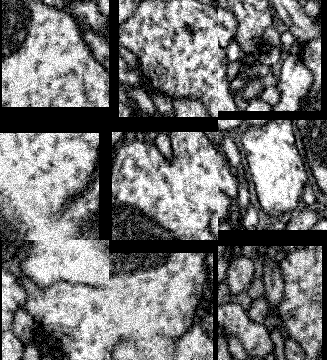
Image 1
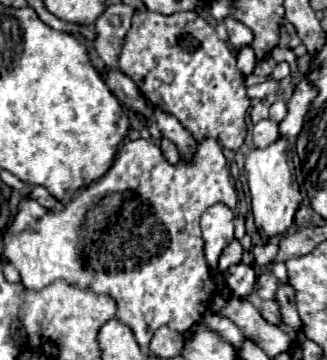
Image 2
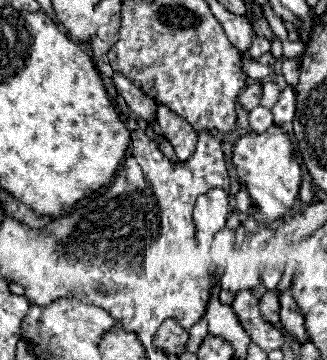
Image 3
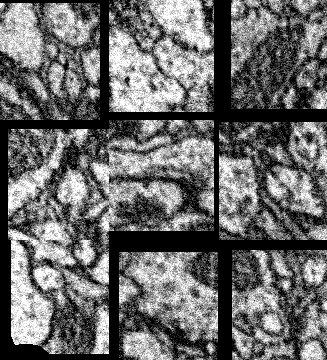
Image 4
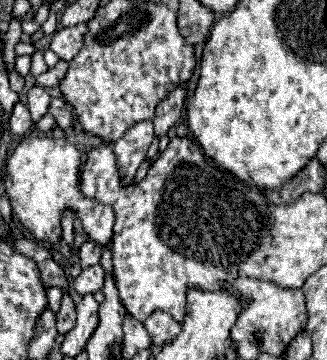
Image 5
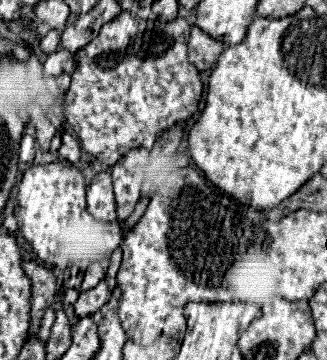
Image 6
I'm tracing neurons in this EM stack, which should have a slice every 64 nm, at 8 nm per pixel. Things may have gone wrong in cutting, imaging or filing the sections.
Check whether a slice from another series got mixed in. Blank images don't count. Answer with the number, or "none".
4

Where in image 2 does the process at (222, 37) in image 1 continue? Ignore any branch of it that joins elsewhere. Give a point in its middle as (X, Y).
(240, 35)

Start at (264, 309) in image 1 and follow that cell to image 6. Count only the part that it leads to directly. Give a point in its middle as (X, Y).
(60, 335)

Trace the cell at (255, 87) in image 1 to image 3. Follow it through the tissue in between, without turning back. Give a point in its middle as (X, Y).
(251, 99)

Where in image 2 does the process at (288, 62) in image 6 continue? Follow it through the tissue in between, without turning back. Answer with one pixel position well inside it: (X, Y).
(32, 110)

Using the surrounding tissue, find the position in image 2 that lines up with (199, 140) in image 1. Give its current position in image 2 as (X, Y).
(205, 135)

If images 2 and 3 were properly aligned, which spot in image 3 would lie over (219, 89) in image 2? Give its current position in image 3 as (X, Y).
(214, 64)

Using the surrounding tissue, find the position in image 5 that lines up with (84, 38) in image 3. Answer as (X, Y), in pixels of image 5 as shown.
(219, 9)

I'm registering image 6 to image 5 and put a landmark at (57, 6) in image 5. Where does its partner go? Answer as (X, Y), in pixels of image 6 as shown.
(57, 26)

